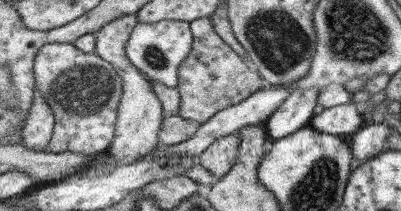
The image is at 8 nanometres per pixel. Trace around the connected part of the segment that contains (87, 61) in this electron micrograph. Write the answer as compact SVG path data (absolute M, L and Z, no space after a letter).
M71 43L44 44L34 54L33 76L35 89L39 90L54 116L54 125L47 150L53 154L59 152L80 152L98 154L107 151L114 135L117 106L122 92L120 78L115 69L93 52L83 52Z

